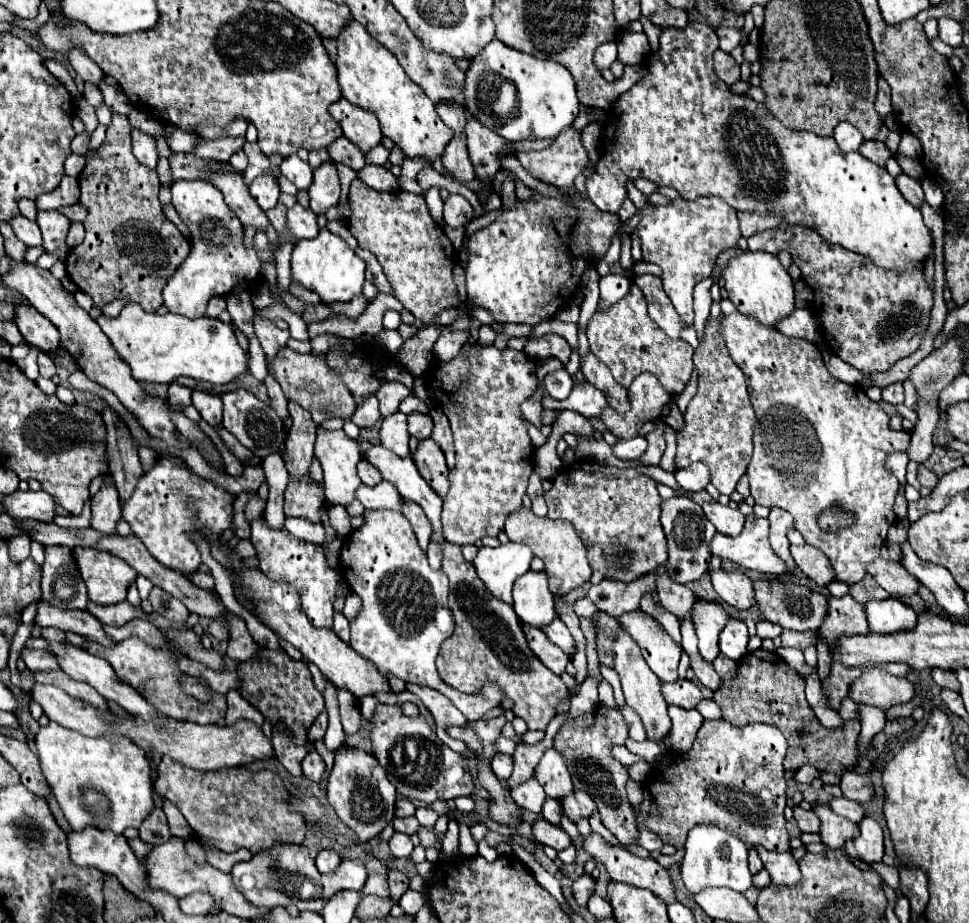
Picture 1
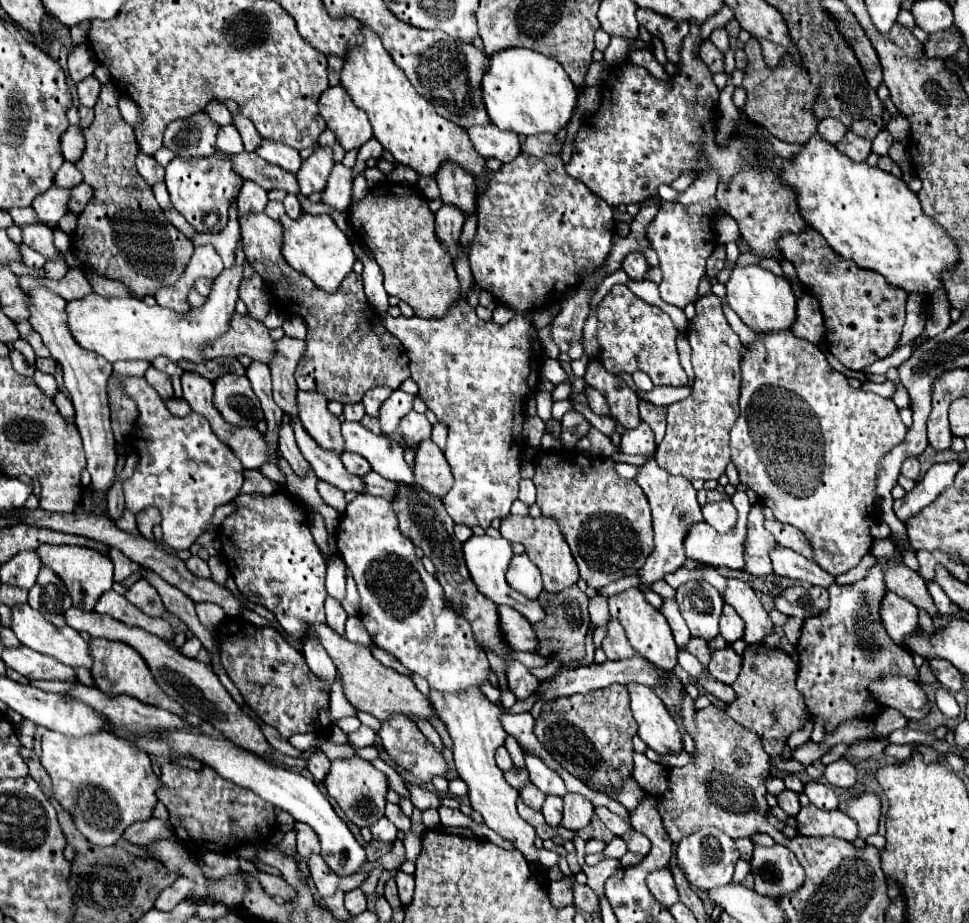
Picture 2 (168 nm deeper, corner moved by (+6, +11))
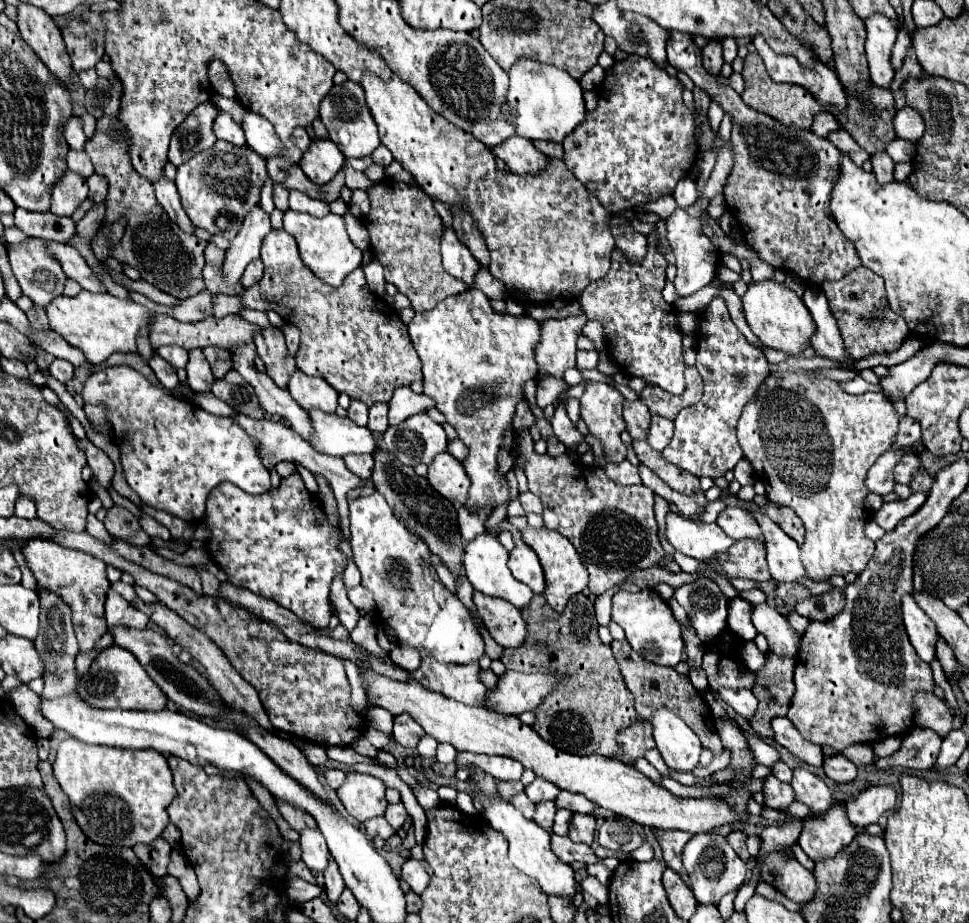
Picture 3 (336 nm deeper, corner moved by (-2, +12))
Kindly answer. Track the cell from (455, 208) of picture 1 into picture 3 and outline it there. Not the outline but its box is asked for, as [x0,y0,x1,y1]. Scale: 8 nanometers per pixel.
[440,228,480,286]

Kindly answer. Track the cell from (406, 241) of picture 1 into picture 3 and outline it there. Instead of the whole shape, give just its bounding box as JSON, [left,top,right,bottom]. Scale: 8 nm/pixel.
[364,180,468,312]

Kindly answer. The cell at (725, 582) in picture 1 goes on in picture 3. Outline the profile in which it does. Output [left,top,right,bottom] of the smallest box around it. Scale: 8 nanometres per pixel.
[752,604,800,656]

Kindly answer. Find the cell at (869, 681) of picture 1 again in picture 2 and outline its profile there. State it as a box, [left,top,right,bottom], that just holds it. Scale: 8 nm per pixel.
[870,677,930,721]

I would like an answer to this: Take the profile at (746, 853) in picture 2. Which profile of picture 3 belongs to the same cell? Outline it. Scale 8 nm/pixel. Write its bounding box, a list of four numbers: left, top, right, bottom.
[728,830,750,862]

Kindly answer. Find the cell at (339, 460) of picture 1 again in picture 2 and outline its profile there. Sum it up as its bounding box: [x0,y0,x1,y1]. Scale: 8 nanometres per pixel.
[298,391,342,453]

